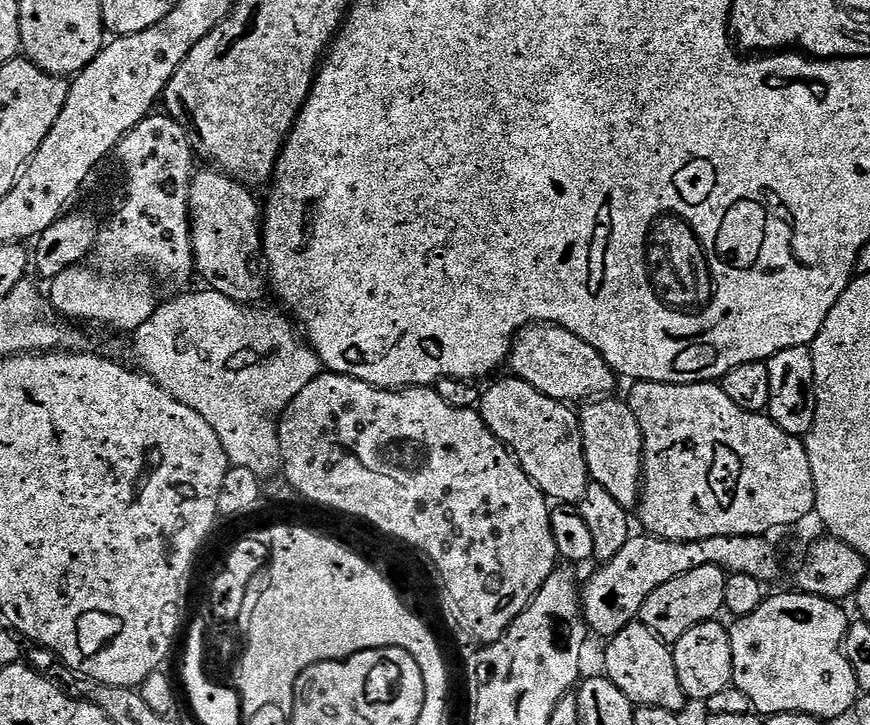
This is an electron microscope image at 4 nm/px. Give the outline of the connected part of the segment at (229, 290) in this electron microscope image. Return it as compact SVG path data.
M219 170L208 171L212 172L197 171L188 190L194 268L211 291L222 294L229 302L248 306L263 294L264 288L266 292L261 261L252 260L262 252L262 204L237 180Z

